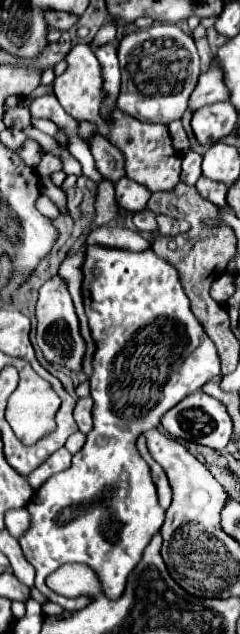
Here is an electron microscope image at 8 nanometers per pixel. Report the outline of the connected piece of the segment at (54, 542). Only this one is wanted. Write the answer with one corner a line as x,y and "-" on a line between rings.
90,245
82,265
82,277
84,307
92,337
96,341
94,373
90,377
94,429
88,433
84,447
72,457
70,469
52,475
36,491
36,501
34,497
28,501
26,509
30,513
30,527
18,539
26,561
36,569
38,591
64,609
80,609
92,601
90,597
68,599
46,587
44,579
64,563
90,565
98,573
104,593
110,599
118,599
123,594
130,571
142,559
142,551
150,543
152,535
160,531
166,513
160,507
150,467
136,449
136,439
142,431
158,427
168,409
178,405
186,395
198,391
204,383
220,373
216,347
190,311
190,301
182,289
178,271
168,261
154,255
152,249
126,251

